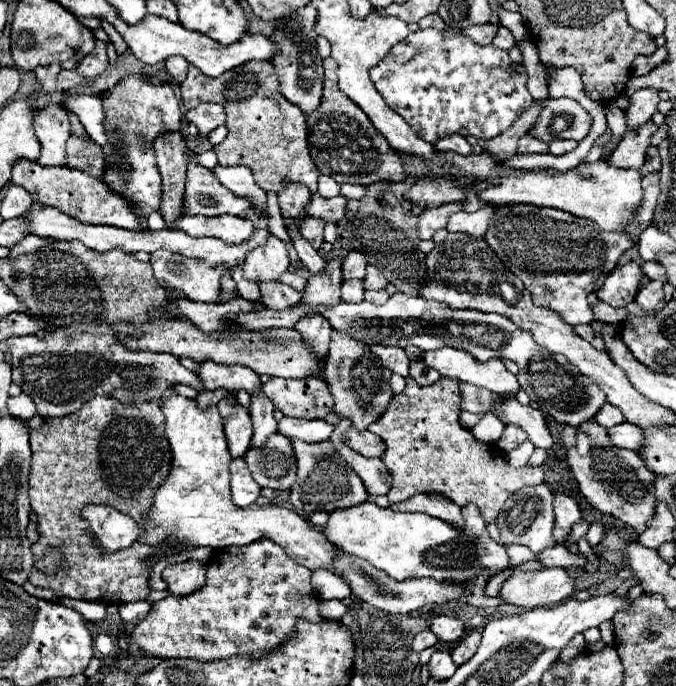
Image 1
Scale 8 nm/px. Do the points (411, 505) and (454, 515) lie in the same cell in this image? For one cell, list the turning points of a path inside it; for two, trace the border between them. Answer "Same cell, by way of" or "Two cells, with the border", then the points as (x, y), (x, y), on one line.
Same cell, by way of (433, 509)

